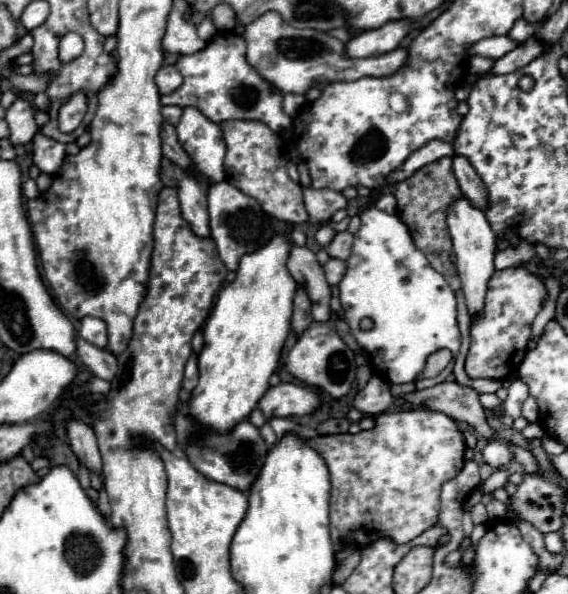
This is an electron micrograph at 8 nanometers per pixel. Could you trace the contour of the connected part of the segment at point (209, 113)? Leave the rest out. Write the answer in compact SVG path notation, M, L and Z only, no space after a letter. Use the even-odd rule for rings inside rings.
M216 31L208 45L192 55L180 55L176 61L178 71L184 77L182 87L162 97L164 105L198 107L210 121L222 123L230 119L238 121L262 121L276 133L290 127L292 119L282 109L284 95L252 69L246 61L246 41L234 31Z

